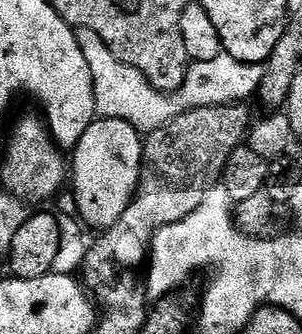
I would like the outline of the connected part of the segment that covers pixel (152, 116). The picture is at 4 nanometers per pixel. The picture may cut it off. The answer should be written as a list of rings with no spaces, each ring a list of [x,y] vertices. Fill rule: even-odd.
[[[78,29],[81,54],[89,62],[89,70],[93,74],[93,90],[95,91],[95,111],[102,119],[117,118],[121,122],[129,122],[141,134],[156,132],[173,118],[201,106],[221,106],[222,104],[238,104],[250,101],[258,93],[264,71],[264,65],[246,64],[226,54],[213,58],[209,62],[194,62],[187,69],[187,77],[183,87],[174,94],[157,90],[133,66],[121,62],[93,34],[93,30]]]

